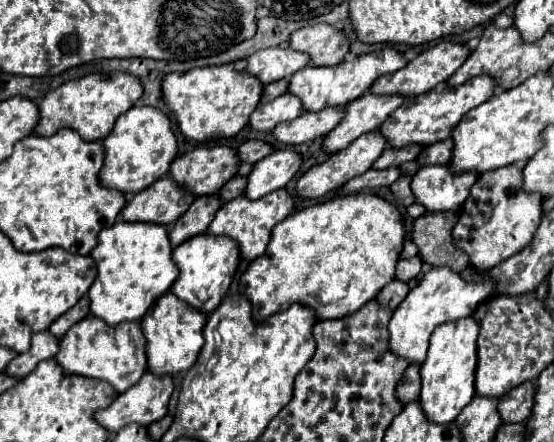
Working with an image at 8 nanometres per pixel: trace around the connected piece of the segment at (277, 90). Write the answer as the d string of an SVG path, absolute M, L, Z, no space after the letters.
M284 78L284 80L278 80L278 82L272 82L272 84L268 84L268 86L264 86L264 94L262 94L262 104L266 104L266 102L270 102L270 100L274 100L274 98L278 98L278 96L282 96L284 92L286 92L286 88L288 88L288 80Z

